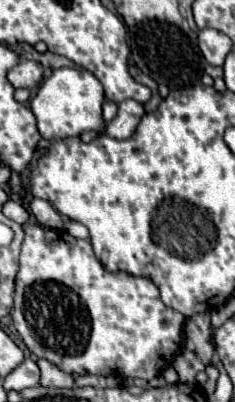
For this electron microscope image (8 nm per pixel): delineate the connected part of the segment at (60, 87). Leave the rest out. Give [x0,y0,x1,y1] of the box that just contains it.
[29,68,105,138]

